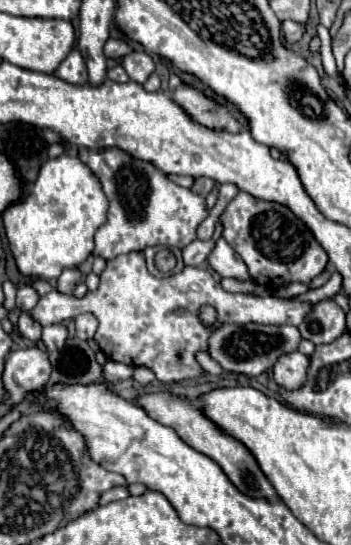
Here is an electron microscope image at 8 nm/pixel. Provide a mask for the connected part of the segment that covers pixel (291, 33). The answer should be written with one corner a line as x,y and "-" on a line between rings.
284,20
284,22
282,22
282,30
284,30
284,34
286,34
286,40
288,40
290,44
294,44
294,42
298,42
298,40
302,38
302,34
306,32
306,24
298,24
298,22
294,22
294,20

